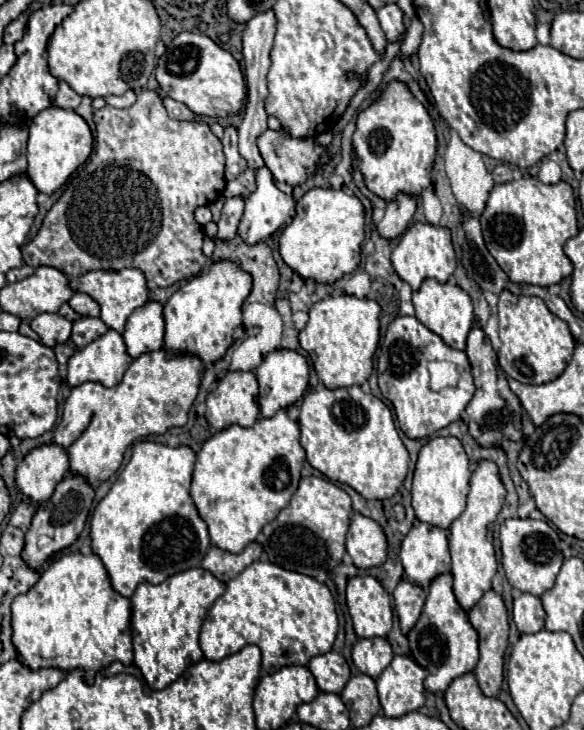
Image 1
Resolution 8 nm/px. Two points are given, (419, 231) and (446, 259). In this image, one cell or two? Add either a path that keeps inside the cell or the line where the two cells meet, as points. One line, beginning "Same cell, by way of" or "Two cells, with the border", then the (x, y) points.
Same cell, by way of (432, 264)

